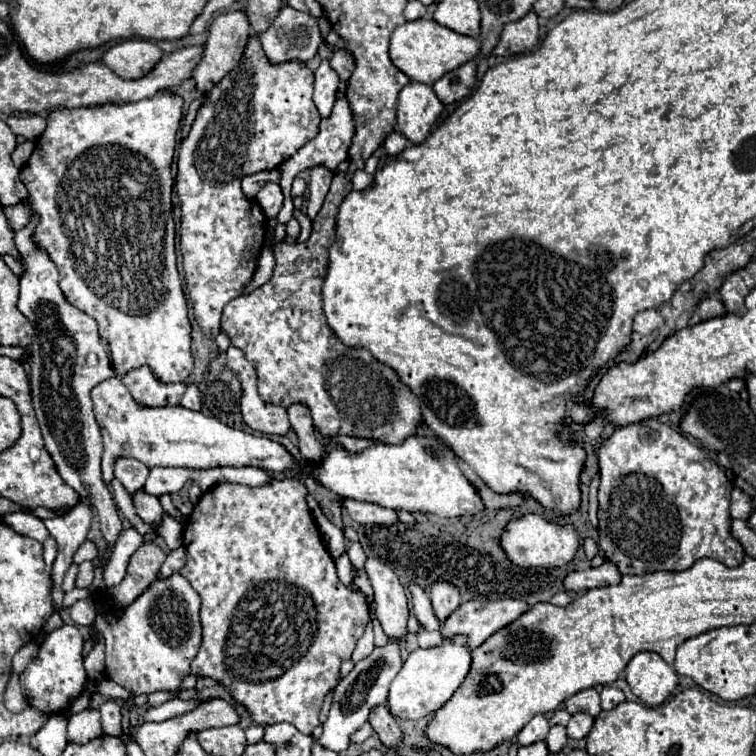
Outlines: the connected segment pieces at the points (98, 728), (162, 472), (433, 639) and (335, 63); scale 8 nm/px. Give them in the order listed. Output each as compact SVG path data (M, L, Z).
M84 709L82 713L76 713L68 719L68 741L86 745L94 737L102 737L102 725L100 725L100 713L96 709Z
M154 467L150 471L150 477L148 477L146 485L144 485L144 491L150 493L150 495L156 495L156 497L162 495L162 493L172 495L172 493L180 491L188 479L196 479L196 477L198 477L198 473L192 471L192 469L178 469L178 467L162 469L162 467Z
M418 629L416 637L418 637L420 647L434 647L434 645L442 643L442 635L428 635L428 631L424 631L424 629Z
M336 49L330 57L330 65L340 75L340 79L348 79L354 71L354 57L346 49Z

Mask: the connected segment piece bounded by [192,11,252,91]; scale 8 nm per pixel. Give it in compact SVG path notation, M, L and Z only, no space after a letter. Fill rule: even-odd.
M244 11L222 13L212 21L212 25L208 27L208 39L204 43L204 55L192 73L196 87L200 91L212 89L212 85L216 85L228 71L232 71L240 63L240 57L242 57L242 51L244 51L248 37L250 37L250 31L252 29L250 29L250 23L248 23Z

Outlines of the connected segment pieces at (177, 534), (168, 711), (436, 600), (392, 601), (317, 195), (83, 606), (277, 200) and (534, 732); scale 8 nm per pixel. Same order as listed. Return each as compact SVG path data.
M168 513L162 515L162 521L160 521L160 523L150 525L150 531L152 531L152 529L158 531L160 537L164 537L166 545L168 545L172 551L178 549L178 547L182 545L182 533L184 533L184 527L182 527L180 521L172 519Z
M172 699L172 701L166 701L160 707L150 707L142 717L144 717L144 721L166 721L166 719L172 719L172 717L178 717L182 713L192 711L196 705L198 705L196 701Z
M434 583L430 587L430 601L438 621L446 621L446 617L450 617L450 613L454 613L454 609L462 603L458 589L450 583Z
M380 559L366 561L366 573L374 587L374 601L376 601L376 617L384 629L384 633L398 643L406 641L408 635L408 601L402 583L398 581L396 573L382 563Z
M314 167L312 169L312 179L308 183L310 197L308 197L308 207L306 207L308 219L314 219L318 215L318 211L322 209L322 203L326 199L328 189L330 189L332 177L334 177L334 173L330 173L326 167Z
M84 599L84 601L76 601L72 607L70 607L70 615L74 619L76 625L86 625L90 627L96 619L96 607L92 605L92 601Z
M268 181L268 183L266 183L266 185L262 185L262 189L258 191L256 201L258 201L258 205L260 205L262 213L266 213L266 217L268 217L268 219L274 219L274 217L278 215L280 207L282 207L284 195L282 195L282 191L280 191L278 183L270 183L270 181Z
M536 715L520 733L518 733L518 743L520 745L532 745L536 741L544 741L548 735L548 719L544 715Z

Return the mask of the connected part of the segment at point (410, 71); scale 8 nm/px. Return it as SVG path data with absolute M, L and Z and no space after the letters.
M416 19L416 21L406 21L404 25L396 27L390 39L390 59L392 63L408 75L412 81L432 85L438 81L444 73L464 65L466 61L474 59L480 51L480 43L472 37L454 33L452 29L446 29L438 25L432 19Z

